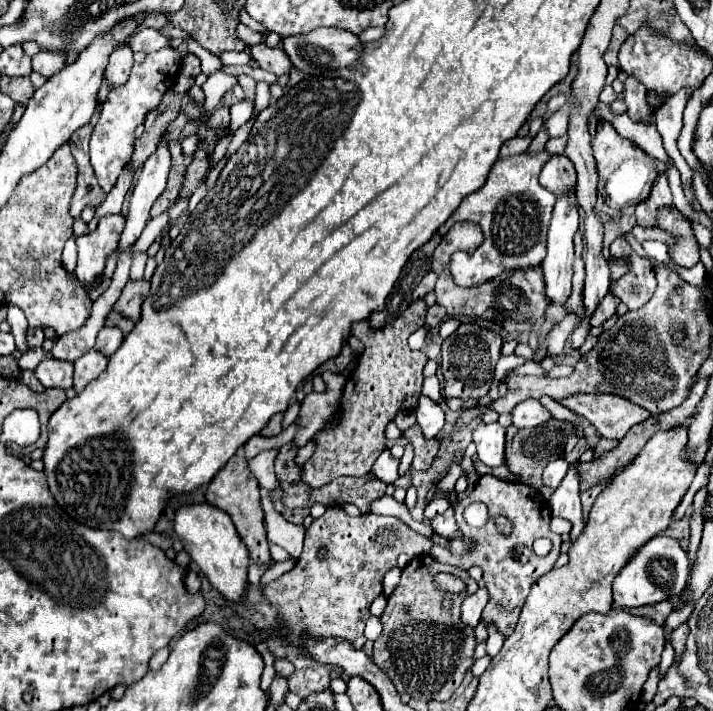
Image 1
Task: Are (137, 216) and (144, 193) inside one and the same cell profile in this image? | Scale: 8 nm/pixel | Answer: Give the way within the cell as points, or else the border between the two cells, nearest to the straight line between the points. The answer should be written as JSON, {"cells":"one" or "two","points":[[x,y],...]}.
{"cells":"one","points":[[140,205]]}

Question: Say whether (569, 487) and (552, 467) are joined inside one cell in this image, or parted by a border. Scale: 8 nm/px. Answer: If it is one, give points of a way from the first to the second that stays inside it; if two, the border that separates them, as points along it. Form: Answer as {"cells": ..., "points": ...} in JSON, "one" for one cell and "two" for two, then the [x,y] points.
{"cells":"two","points":[[554,489],[557,489],[559,487],[559,484],[561,484],[563,478],[567,475],[569,464]]}

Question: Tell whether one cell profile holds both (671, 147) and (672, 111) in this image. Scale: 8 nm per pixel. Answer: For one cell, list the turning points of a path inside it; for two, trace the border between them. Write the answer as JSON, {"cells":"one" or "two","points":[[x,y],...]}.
{"cells":"one","points":[[670,145],[674,125]]}

